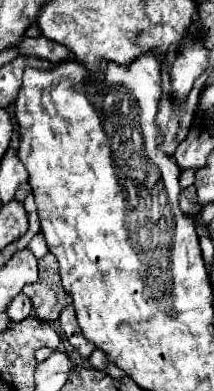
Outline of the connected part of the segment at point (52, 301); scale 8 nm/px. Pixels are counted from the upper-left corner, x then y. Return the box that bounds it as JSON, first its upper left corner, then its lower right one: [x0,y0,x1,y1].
[23,253,71,321]

